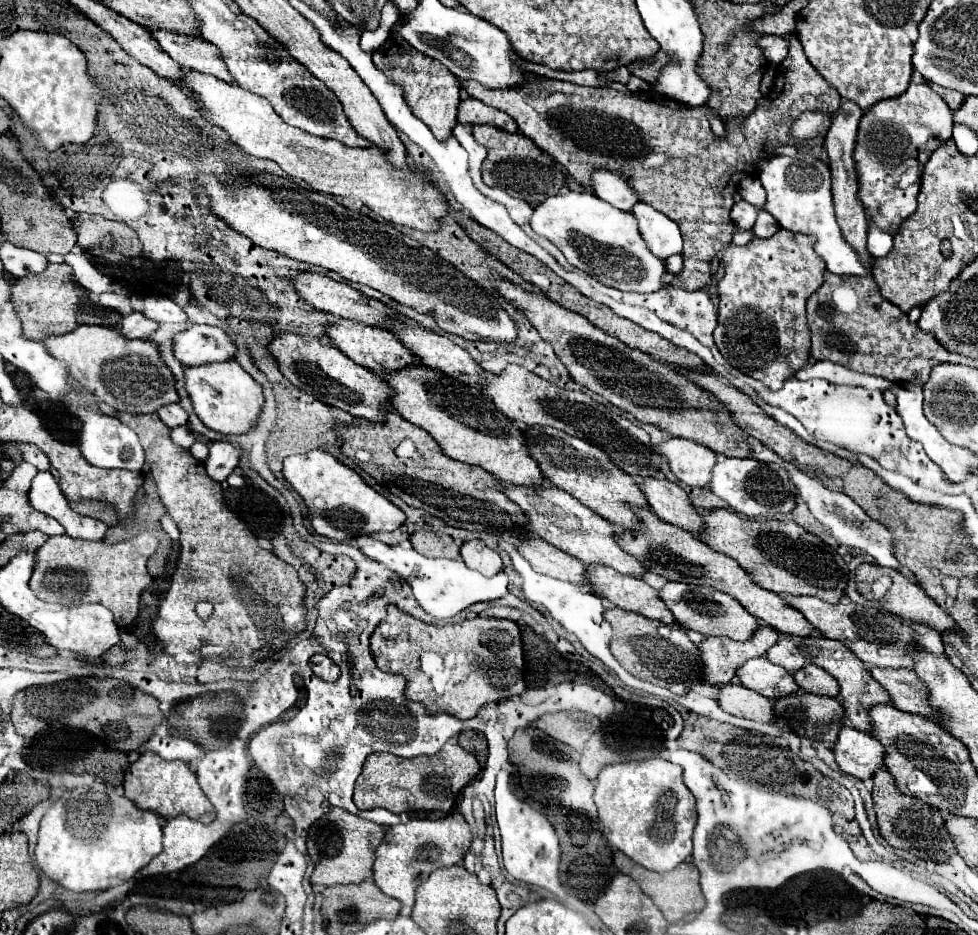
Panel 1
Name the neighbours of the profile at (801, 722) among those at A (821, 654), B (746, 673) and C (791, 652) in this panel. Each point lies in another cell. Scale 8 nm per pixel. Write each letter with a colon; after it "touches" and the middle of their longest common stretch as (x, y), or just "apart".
A: touches (841, 705)
B: touches (785, 695)
C: apart

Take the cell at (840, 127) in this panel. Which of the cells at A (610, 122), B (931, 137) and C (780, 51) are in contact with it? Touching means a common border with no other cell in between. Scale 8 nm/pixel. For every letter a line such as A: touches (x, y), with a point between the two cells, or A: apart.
A: touches (839, 107)
B: touches (856, 171)
C: apart

